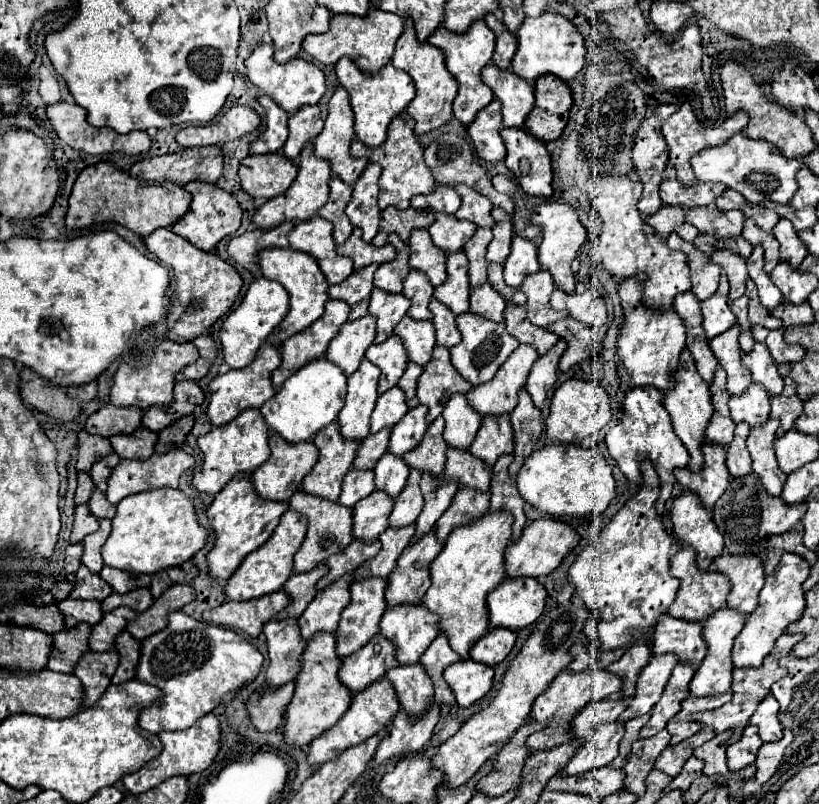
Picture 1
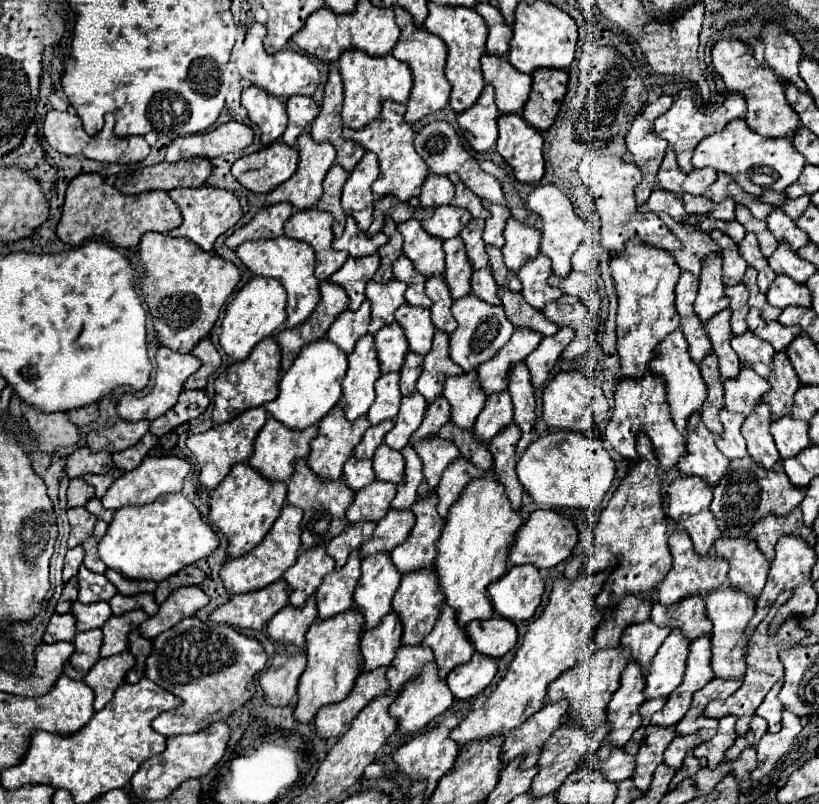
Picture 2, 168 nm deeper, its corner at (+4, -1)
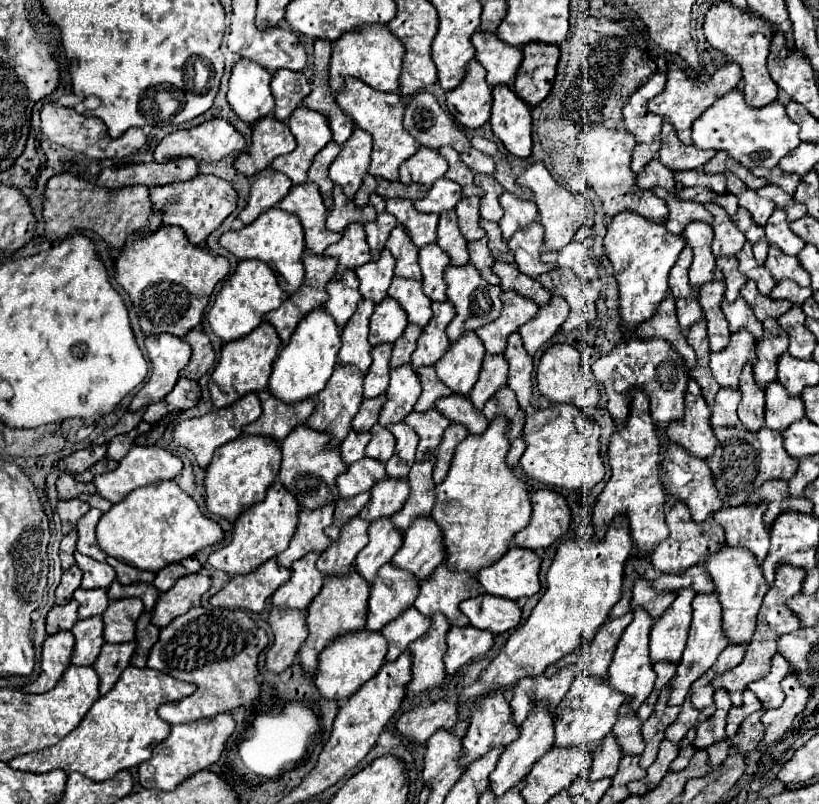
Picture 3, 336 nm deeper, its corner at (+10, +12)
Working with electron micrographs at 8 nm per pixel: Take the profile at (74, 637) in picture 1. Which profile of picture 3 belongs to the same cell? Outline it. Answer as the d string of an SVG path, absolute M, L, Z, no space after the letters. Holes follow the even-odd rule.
M91 617L85 621L77 621L73 631L75 635L75 651L73 665L93 665L99 657L103 641L103 617Z

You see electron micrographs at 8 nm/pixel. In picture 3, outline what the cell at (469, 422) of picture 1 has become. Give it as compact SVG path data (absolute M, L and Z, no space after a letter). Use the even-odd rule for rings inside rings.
M465 333L465 337L451 343L445 357L435 363L437 377L455 393L469 395L477 383L483 357L485 347L481 345L481 339L475 333Z

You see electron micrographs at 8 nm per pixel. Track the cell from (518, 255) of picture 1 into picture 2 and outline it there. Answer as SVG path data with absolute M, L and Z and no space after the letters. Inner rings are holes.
M509 218L503 236L505 236L505 246L501 252L505 258L505 266L509 270L517 272L519 266L523 266L523 262L529 262L539 254L541 232L537 228L523 226L517 220Z

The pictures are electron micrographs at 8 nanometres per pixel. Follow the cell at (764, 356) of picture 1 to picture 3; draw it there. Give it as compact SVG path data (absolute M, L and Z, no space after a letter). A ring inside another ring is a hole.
M737 297L733 303L723 301L721 305L727 321L729 321L729 329L735 333L739 329L747 329L751 335L761 337L763 335L763 327L761 321L757 321L757 317L753 317L753 309L749 309L749 305L745 305L743 297Z

